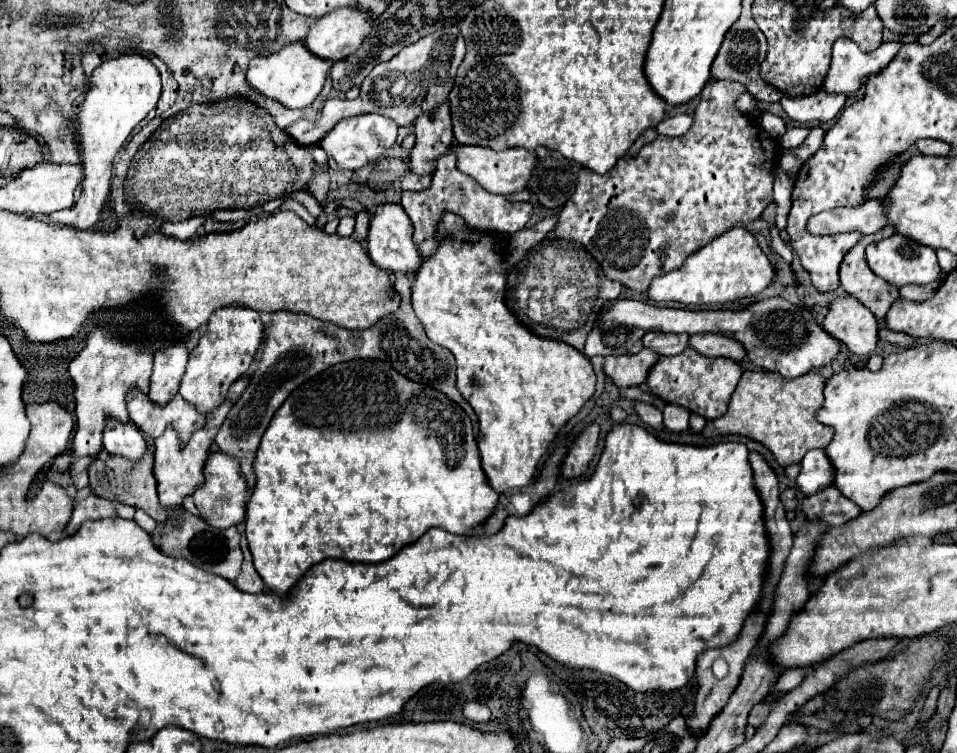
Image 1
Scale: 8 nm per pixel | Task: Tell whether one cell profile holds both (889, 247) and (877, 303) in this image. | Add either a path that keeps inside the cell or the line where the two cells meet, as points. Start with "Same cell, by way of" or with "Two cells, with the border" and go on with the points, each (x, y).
Two cells, with the border (895, 233), (879, 242), (871, 243), (865, 249), (865, 255), (868, 266), (874, 274), (877, 274), (888, 284), (900, 289)

